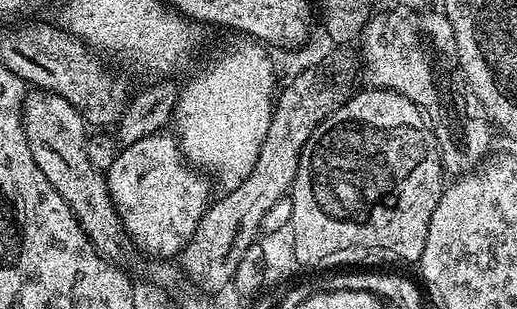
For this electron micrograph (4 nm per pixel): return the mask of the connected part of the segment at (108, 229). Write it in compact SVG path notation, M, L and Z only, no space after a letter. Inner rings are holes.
M33 89L25 96L22 123L35 165L67 201L93 247L111 263L125 265L133 255L136 256L137 250L114 207L108 178L91 164L87 154L89 129L78 109L57 94Z

